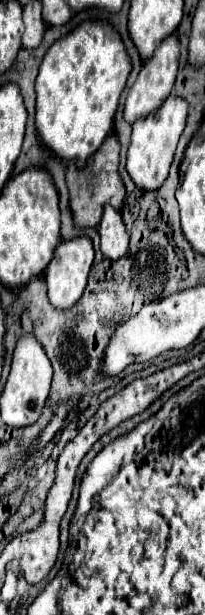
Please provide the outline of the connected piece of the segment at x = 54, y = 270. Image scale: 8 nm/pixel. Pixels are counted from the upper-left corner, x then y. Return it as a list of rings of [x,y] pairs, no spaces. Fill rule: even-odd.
[[[89,238],[65,240],[57,246],[55,256],[45,272],[49,300],[55,308],[71,308],[85,290],[93,264],[93,246]]]

